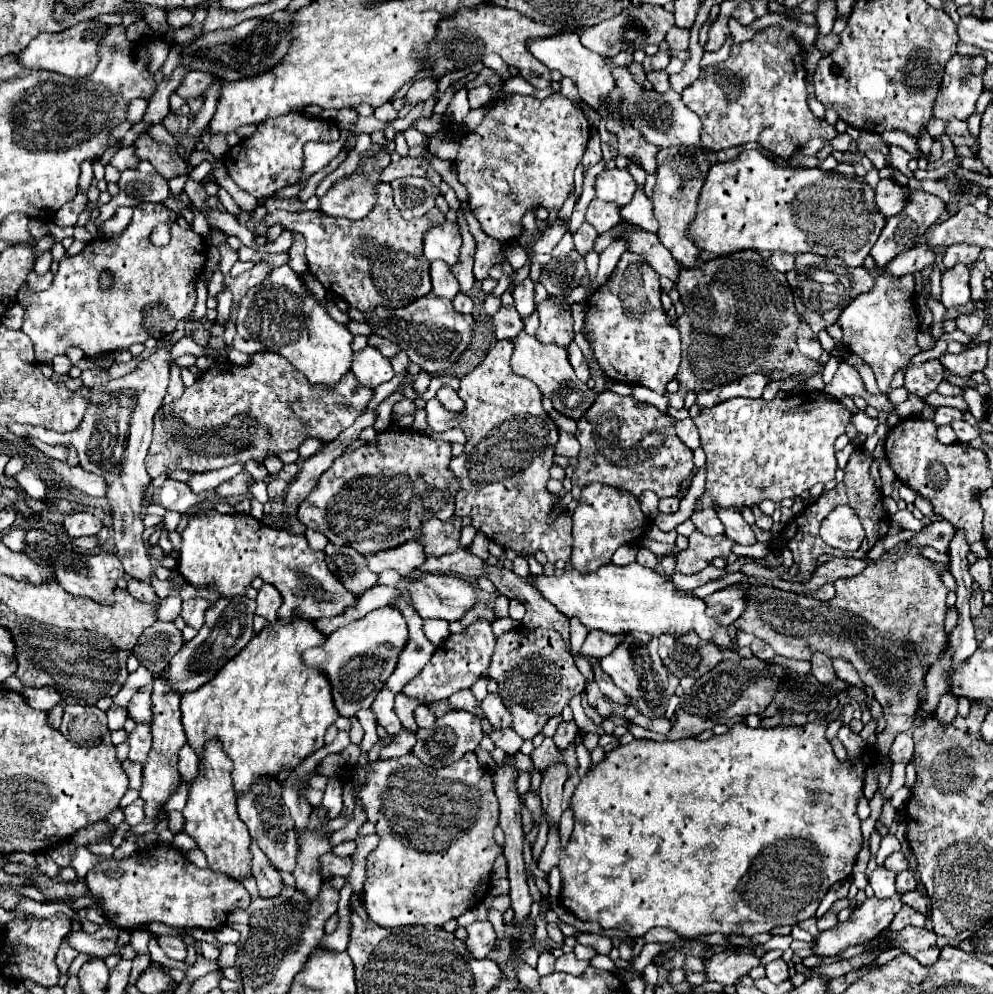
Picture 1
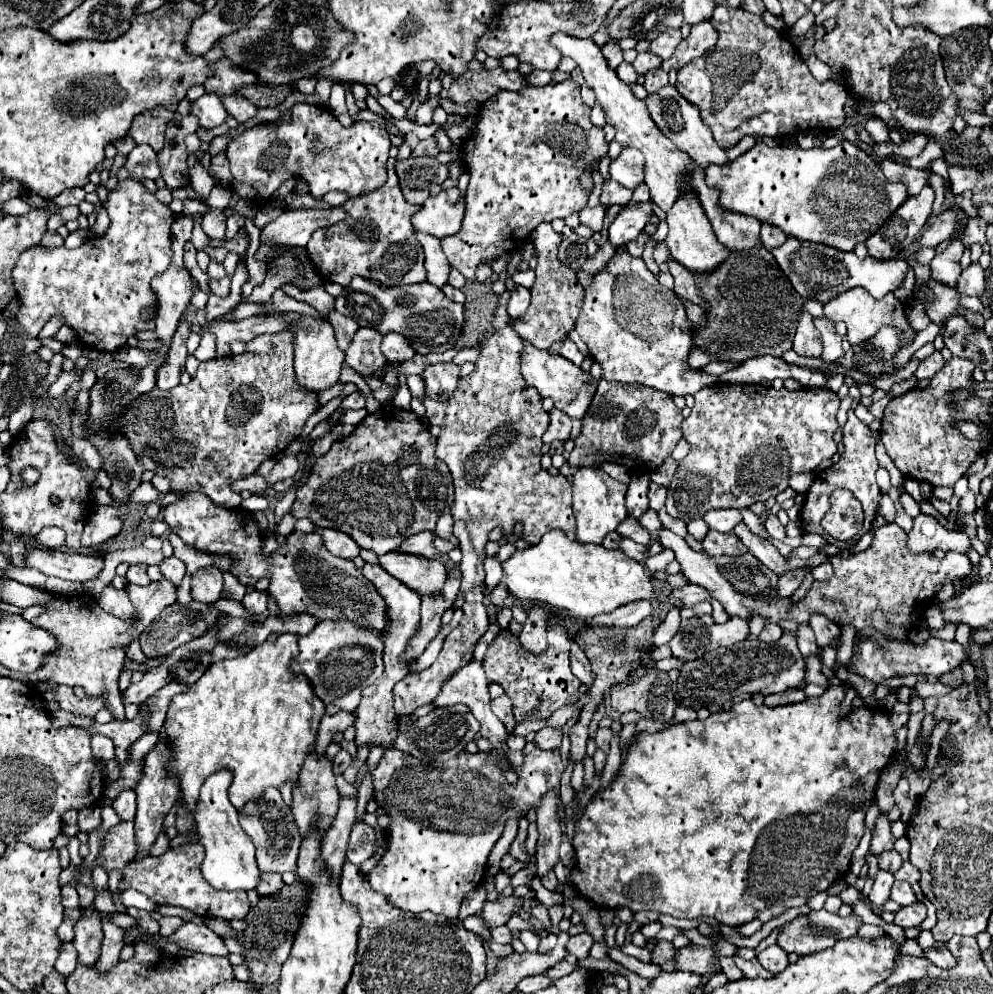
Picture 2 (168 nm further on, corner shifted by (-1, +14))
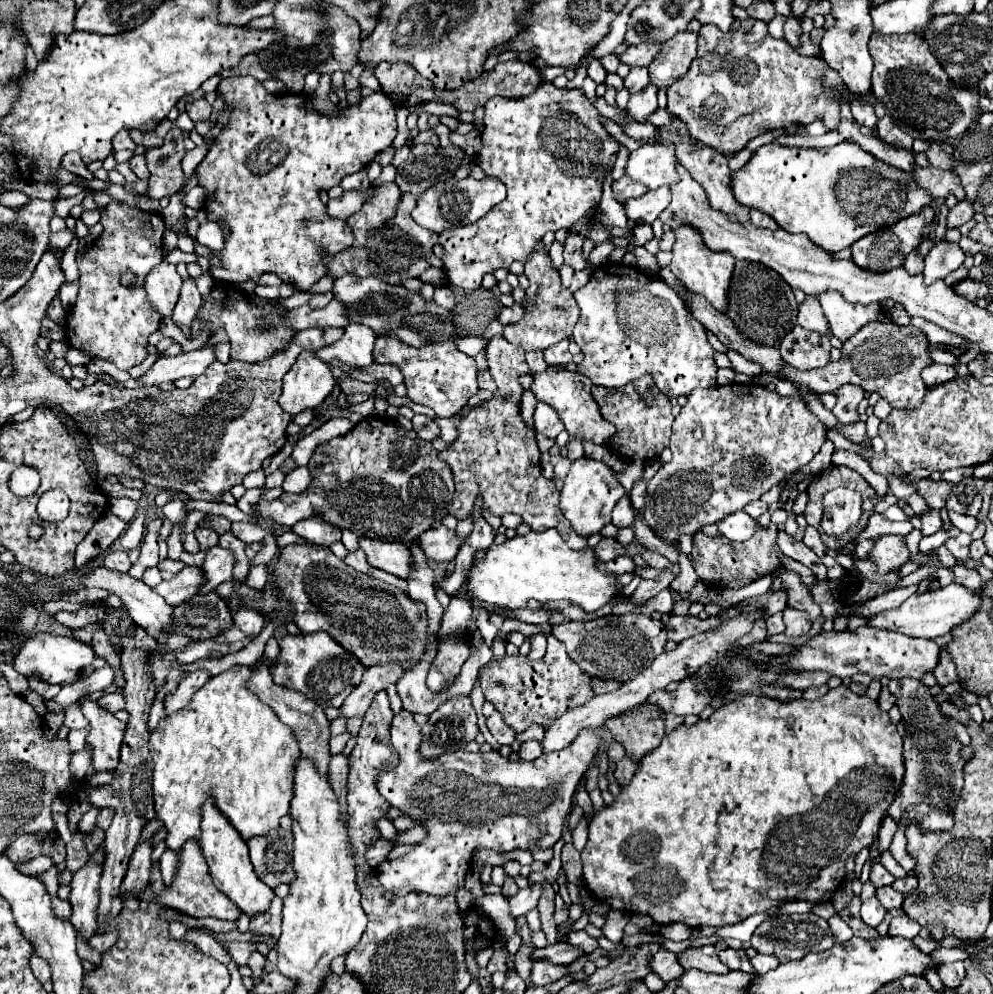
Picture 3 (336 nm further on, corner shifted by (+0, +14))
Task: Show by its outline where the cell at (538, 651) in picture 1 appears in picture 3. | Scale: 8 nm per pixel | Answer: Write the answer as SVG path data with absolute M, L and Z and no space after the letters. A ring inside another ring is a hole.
M552 634L548 636L546 656L540 660L522 658L520 654L506 654L490 660L480 670L480 688L486 700L494 702L496 710L504 714L506 724L518 734L532 724L550 726L550 722L560 718L564 712L572 710L574 706L582 706L582 702L588 702L594 696L590 676L586 676L578 664L574 664L574 660L566 654L566 646Z

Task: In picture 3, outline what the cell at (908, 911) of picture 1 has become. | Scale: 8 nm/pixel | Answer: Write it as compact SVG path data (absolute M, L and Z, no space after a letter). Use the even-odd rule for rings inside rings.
M908 914L896 916L890 922L890 936L902 936L902 938L914 938L920 932L920 924L916 920L912 920Z

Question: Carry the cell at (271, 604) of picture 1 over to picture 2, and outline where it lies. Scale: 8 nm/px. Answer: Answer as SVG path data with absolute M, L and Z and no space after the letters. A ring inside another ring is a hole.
M253 590L253 592L245 594L241 604L247 610L247 614L261 614L261 612L267 610L267 594L259 592L259 590Z

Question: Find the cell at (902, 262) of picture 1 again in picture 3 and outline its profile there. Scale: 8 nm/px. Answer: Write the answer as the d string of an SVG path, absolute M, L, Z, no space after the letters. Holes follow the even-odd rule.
M962 200L962 202L958 202L958 204L950 210L950 214L946 216L946 218L948 218L948 220L946 220L946 228L960 228L960 226L966 224L968 220L972 220L972 216L974 216L974 210L972 210L970 202Z

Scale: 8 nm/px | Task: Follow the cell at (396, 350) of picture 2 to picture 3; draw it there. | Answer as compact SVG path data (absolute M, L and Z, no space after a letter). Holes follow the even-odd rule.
M382 334L376 338L376 344L374 344L374 362L396 364L404 374L406 396L418 404L432 408L442 418L454 416L468 402L468 398L478 392L476 362L474 358L458 352L454 346L454 340L448 340L442 344L430 344L416 350L406 342L402 342L400 338Z

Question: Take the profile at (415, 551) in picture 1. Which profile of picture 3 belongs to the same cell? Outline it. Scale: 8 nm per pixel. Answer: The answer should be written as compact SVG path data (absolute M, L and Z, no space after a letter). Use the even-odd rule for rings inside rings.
M446 526L426 530L424 534L418 536L418 546L424 550L426 558L436 560L436 562L450 562L458 554L462 540L456 538L454 530L448 530Z

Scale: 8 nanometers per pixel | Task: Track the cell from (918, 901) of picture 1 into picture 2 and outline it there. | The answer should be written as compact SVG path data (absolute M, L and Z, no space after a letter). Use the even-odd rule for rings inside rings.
M895 880L893 888L891 888L891 900L895 900L899 906L907 906L907 904L913 904L917 898L911 890L911 884Z

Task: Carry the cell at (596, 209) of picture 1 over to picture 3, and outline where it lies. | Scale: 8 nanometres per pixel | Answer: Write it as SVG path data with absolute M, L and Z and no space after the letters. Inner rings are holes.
M620 178L620 180L616 180L614 184L612 184L612 190L614 190L614 198L618 200L618 202L626 202L626 200L630 200L630 198L638 198L638 196L642 196L644 192L646 192L646 186L642 186L642 184L638 184L638 182L630 182L630 178Z

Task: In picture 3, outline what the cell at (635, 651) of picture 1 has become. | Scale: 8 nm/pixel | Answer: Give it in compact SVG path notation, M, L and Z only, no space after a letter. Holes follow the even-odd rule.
M642 702L632 712L608 718L606 726L626 748L626 754L634 760L640 760L660 744L664 736L664 720L666 712L662 708Z

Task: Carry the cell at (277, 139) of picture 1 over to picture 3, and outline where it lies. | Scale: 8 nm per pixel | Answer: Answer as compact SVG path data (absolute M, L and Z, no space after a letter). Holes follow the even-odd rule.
M250 76L224 78L218 84L218 92L225 104L234 108L234 114L226 128L218 134L216 144L206 158L198 164L200 186L206 188L206 212L208 220L228 222L232 236L226 240L222 252L210 258L210 274L218 282L246 282L264 272L274 272L282 282L292 284L296 290L308 290L322 276L326 268L322 264L322 252L342 252L354 244L352 230L346 222L326 218L326 208L320 194L332 186L338 186L344 176L360 172L382 150L386 150L396 138L396 108L382 92L374 92L362 100L360 106L350 106L340 116L328 118L314 110L310 98L296 94L276 96L266 92L262 82Z

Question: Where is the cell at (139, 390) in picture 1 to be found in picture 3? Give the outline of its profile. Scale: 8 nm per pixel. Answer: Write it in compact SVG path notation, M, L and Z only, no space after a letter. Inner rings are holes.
M160 262L146 276L144 290L148 294L150 306L162 314L162 318L170 318L182 290L182 278L176 272L176 266L170 262Z

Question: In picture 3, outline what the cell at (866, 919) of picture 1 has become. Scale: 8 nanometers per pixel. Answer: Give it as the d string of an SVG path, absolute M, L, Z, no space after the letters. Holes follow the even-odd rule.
M808 912L808 914L790 914L790 916L778 916L774 920L768 920L768 922L762 922L750 944L760 952L760 954L776 954L780 960L802 960L806 954L812 954L812 952L822 952L826 948L830 948L834 944L834 936L832 936L832 930L830 930L830 924L828 920Z

